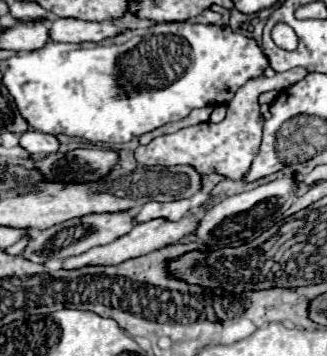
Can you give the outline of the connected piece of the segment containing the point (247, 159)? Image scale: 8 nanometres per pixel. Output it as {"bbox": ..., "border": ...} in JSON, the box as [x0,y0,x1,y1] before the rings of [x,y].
{"bbox":[135,68,305,180],"border":[[[291,68],[285,74],[275,74],[273,78],[251,78],[245,86],[241,86],[235,96],[227,104],[227,116],[221,124],[205,122],[191,128],[183,128],[173,134],[159,136],[151,140],[147,146],[137,146],[135,158],[143,166],[175,166],[175,164],[187,164],[193,166],[199,174],[211,174],[217,172],[231,180],[241,180],[247,170],[251,168],[253,158],[259,152],[261,144],[261,130],[263,130],[263,116],[259,114],[259,94],[269,90],[285,90],[293,84],[293,78],[305,78],[305,68]]]}

